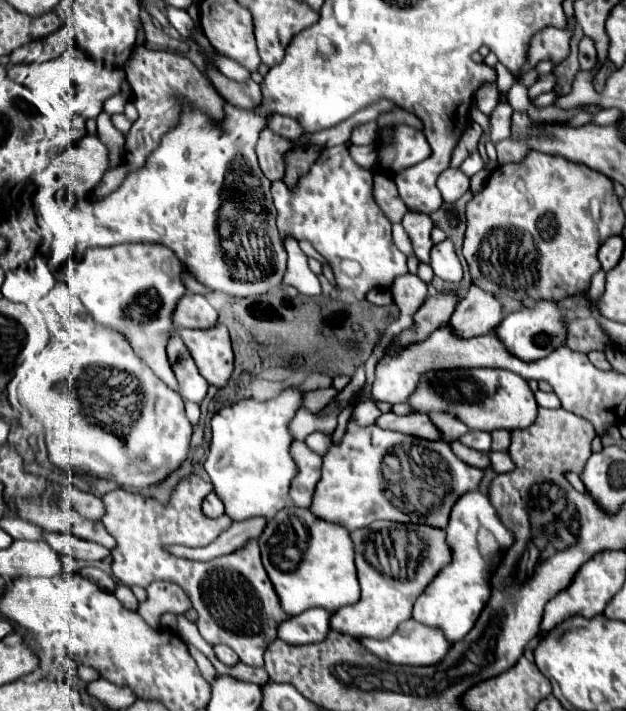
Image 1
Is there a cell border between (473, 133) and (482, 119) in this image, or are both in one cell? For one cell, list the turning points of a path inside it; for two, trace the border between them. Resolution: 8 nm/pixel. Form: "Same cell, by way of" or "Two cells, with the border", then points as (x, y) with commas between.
Two cells, with the border (470, 120), (477, 122), (485, 130), (484, 136), (481, 138), (477, 149)

